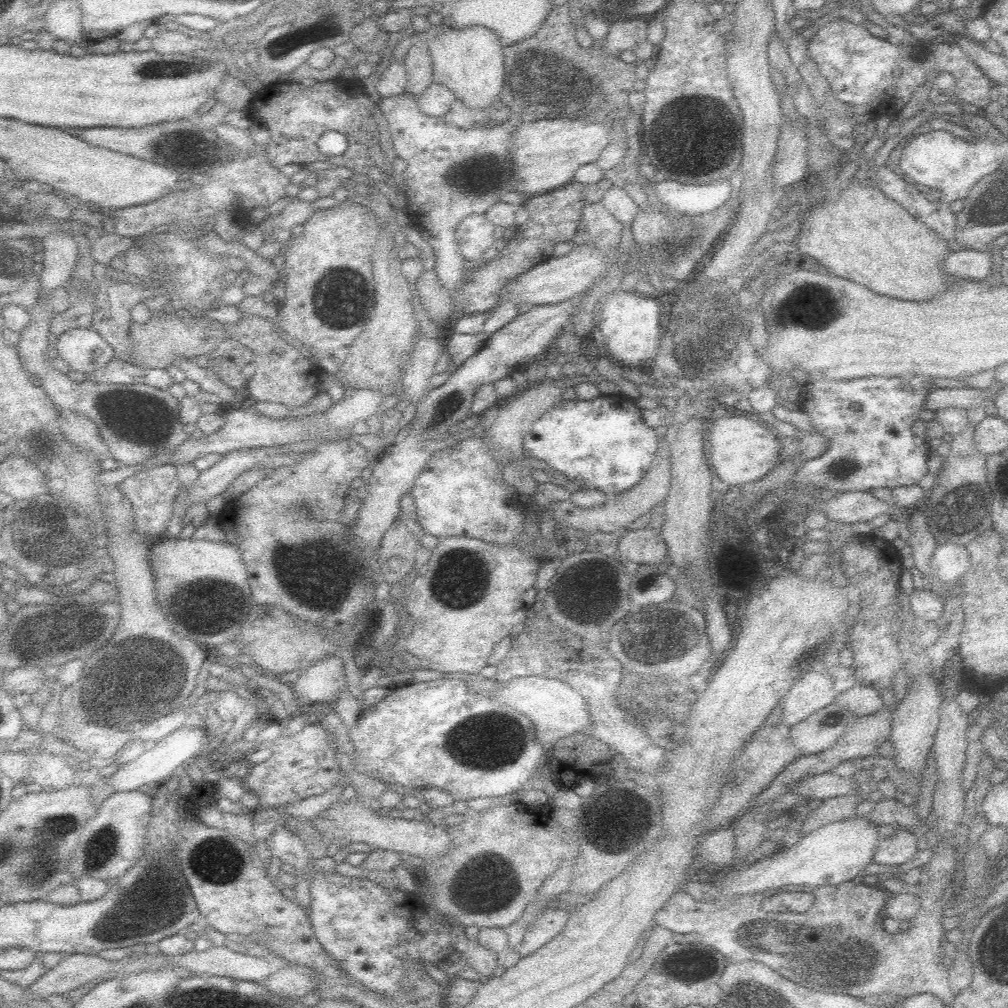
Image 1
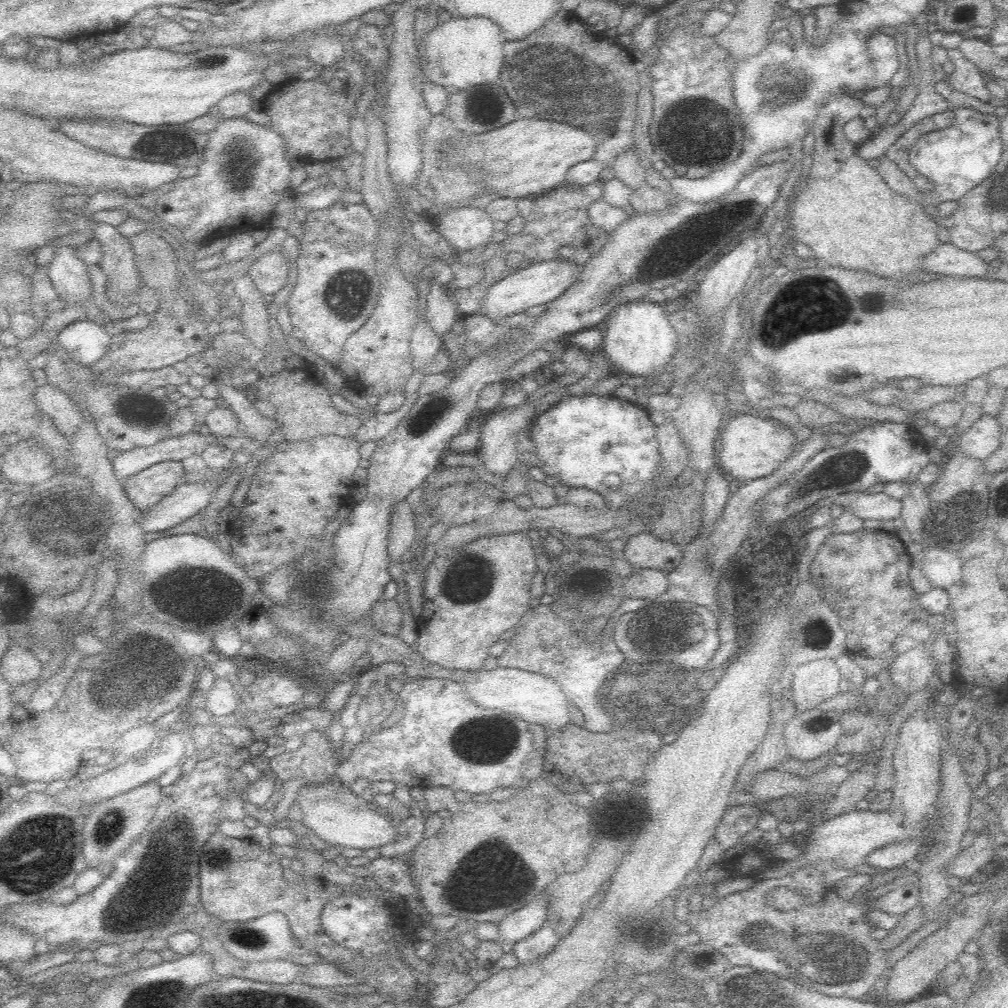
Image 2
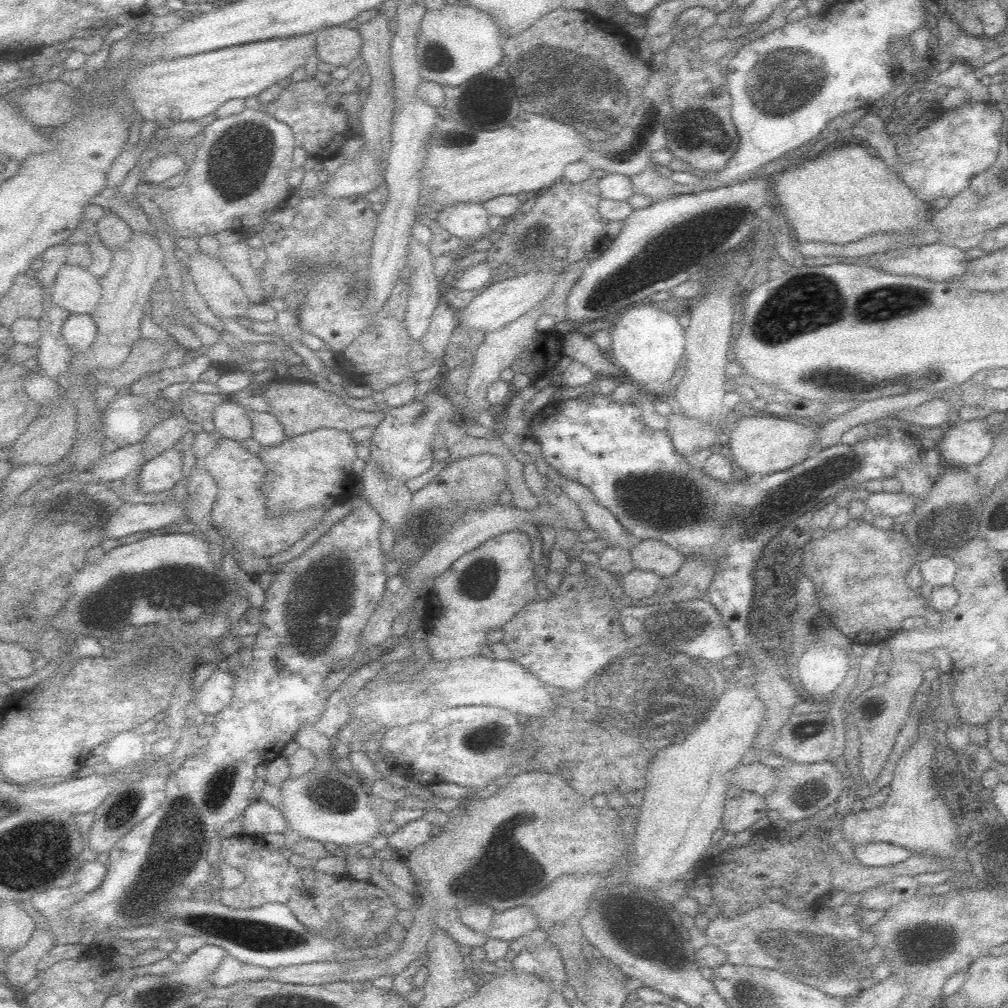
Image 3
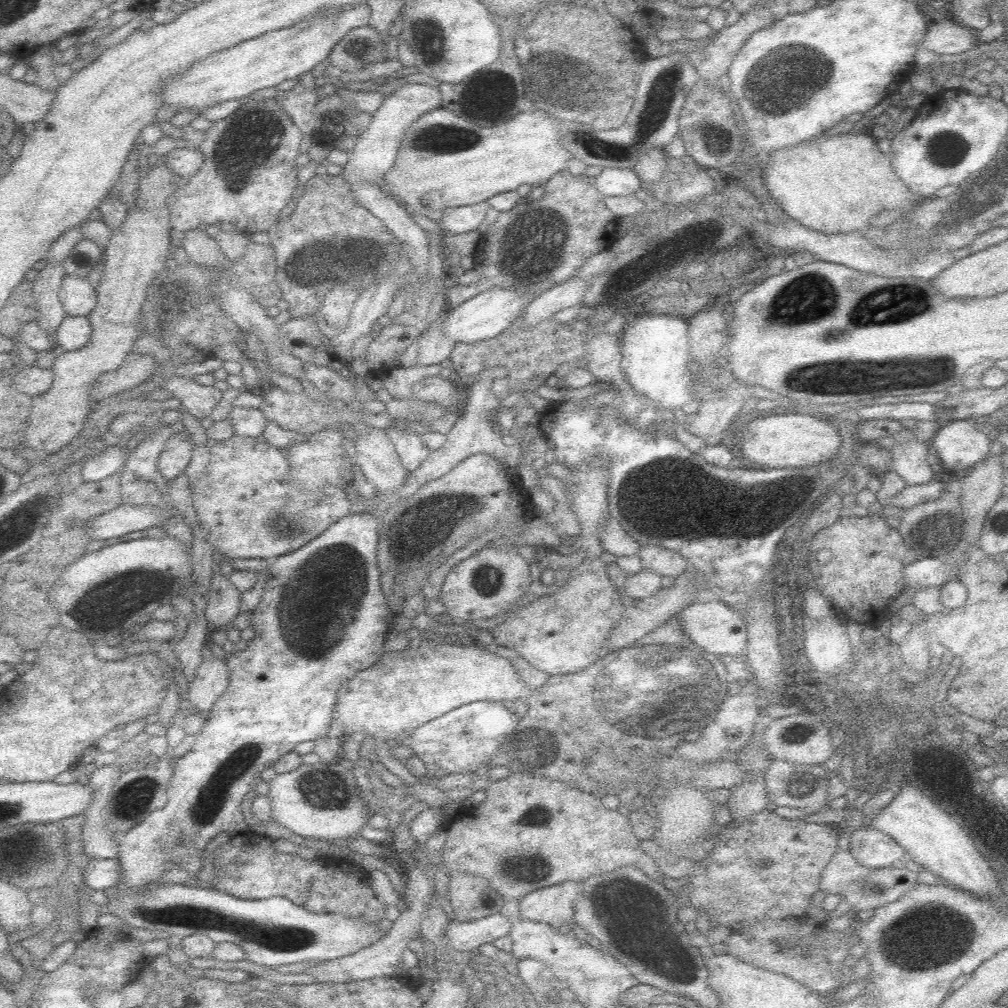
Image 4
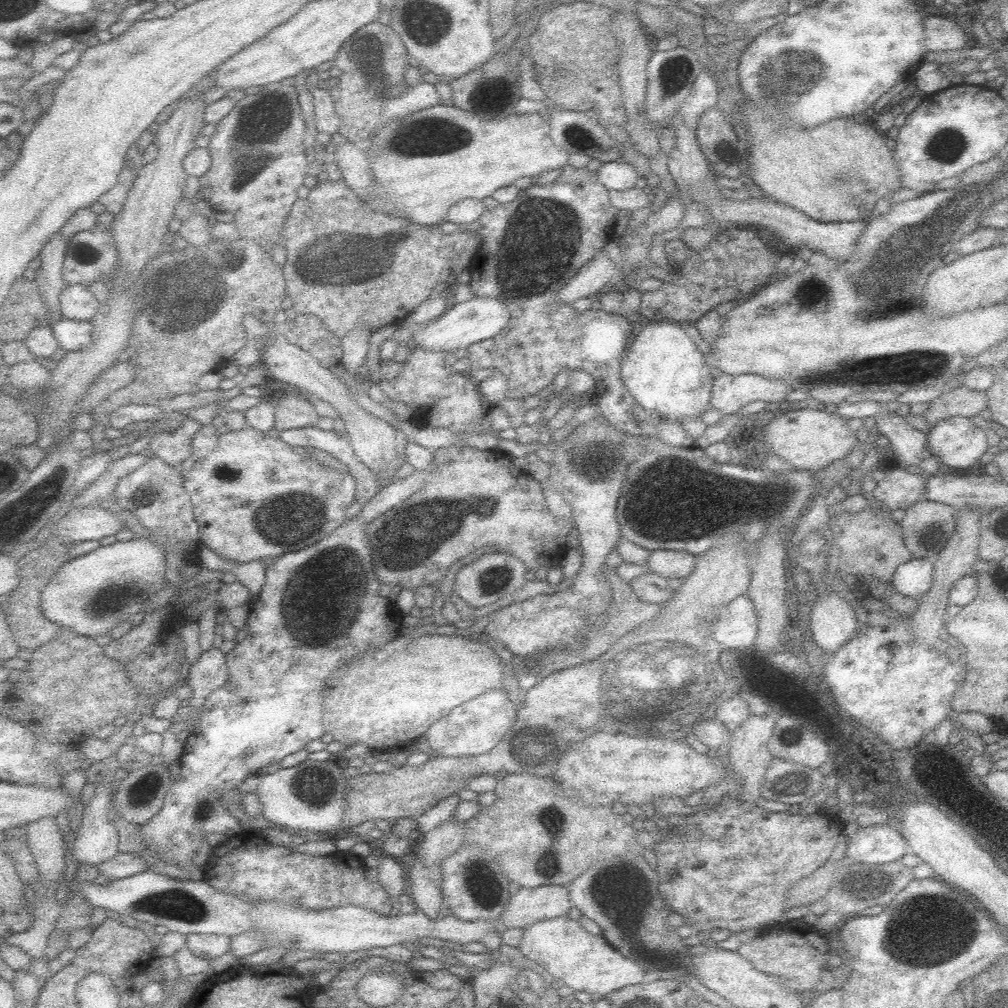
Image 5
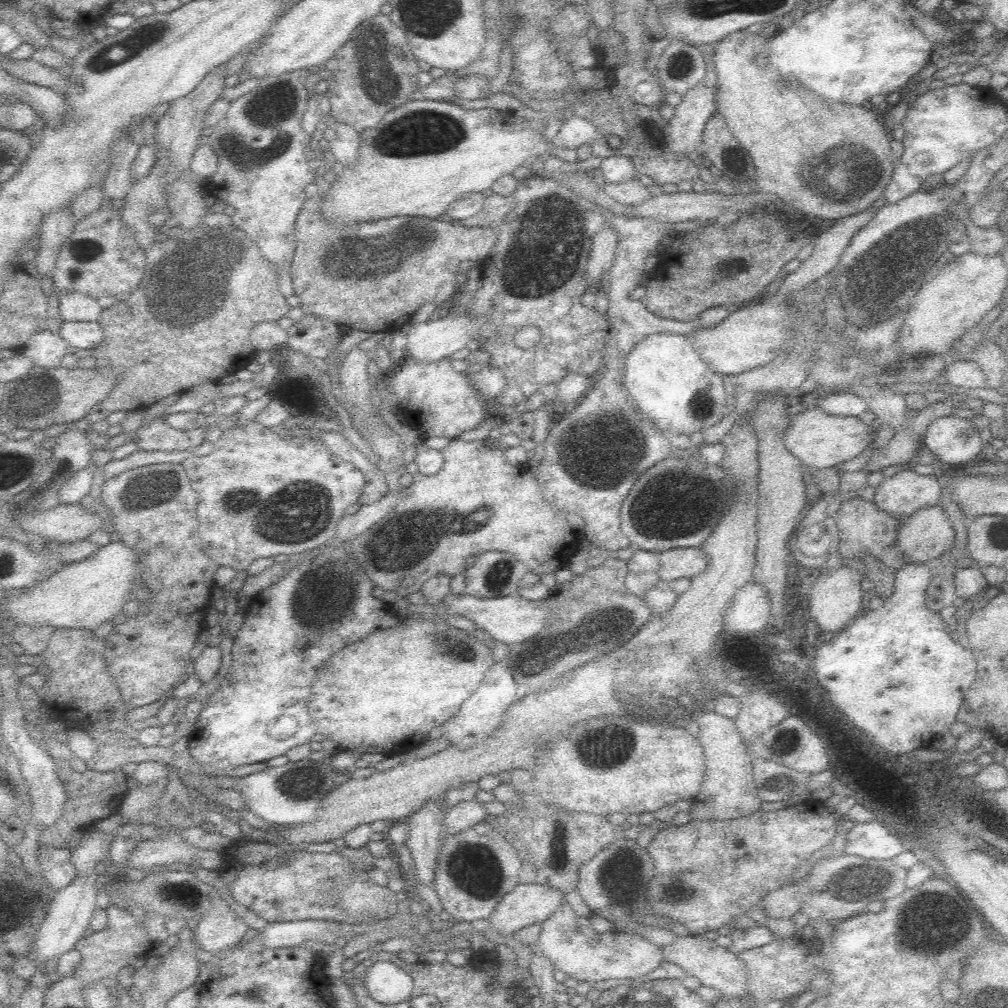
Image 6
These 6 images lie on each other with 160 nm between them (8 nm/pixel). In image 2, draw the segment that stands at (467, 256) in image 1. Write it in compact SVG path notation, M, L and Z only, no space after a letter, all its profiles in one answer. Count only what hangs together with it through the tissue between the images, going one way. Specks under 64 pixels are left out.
M475 204L451 210L438 220L438 230L449 245L460 252L480 252L491 243L493 218Z

